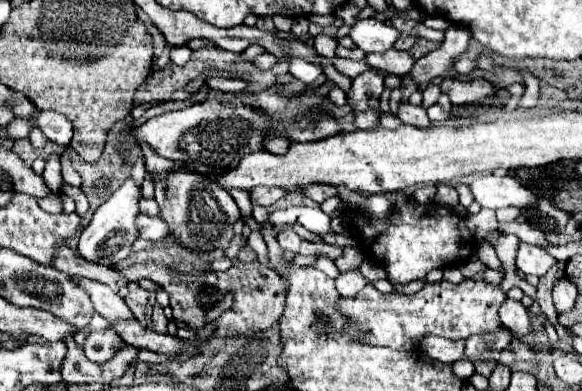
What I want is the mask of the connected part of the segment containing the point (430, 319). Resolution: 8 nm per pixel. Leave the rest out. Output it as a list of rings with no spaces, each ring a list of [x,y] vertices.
[[[466,278],[460,284],[450,284],[446,280],[426,284],[414,296],[398,292],[380,294],[374,286],[366,286],[356,298],[342,298],[340,308],[342,314],[346,314],[364,330],[364,342],[410,352],[412,340],[422,340],[426,334],[444,336],[450,340],[466,340],[472,334],[496,330],[498,326],[502,326],[502,322],[498,322],[498,306],[504,300],[506,294],[496,284]]]

